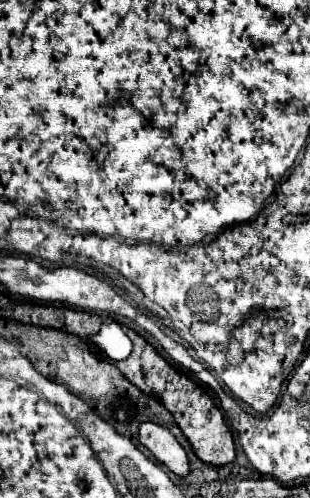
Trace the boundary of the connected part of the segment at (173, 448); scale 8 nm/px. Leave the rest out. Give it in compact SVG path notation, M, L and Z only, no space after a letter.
M142 422L138 440L142 446L146 446L158 462L162 462L166 468L170 468L178 476L188 474L188 458L184 448L178 444L178 440L170 434L168 428L154 424L154 422Z

